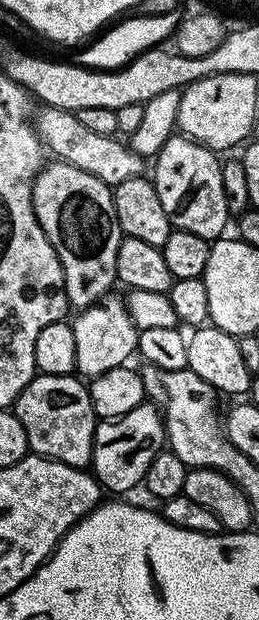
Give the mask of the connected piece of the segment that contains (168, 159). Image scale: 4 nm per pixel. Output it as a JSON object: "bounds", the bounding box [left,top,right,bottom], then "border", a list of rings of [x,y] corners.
{"bounds":[151,135,231,239],"border":[[[184,135],[169,137],[157,152],[152,162],[151,180],[173,229],[191,231],[191,235],[210,239],[220,238],[224,234],[221,232],[231,220],[231,214],[223,191],[222,162],[217,161],[217,157],[214,150]]]}

